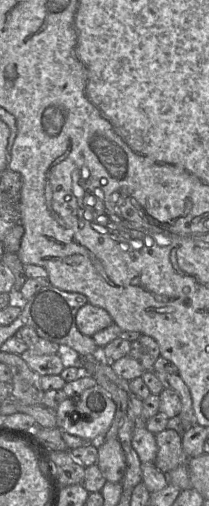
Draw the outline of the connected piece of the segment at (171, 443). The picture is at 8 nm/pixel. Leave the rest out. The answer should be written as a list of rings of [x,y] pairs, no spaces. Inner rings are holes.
[[[164,429],[155,434],[157,454],[154,465],[163,473],[168,474],[188,459],[183,451],[181,434],[171,429]]]

